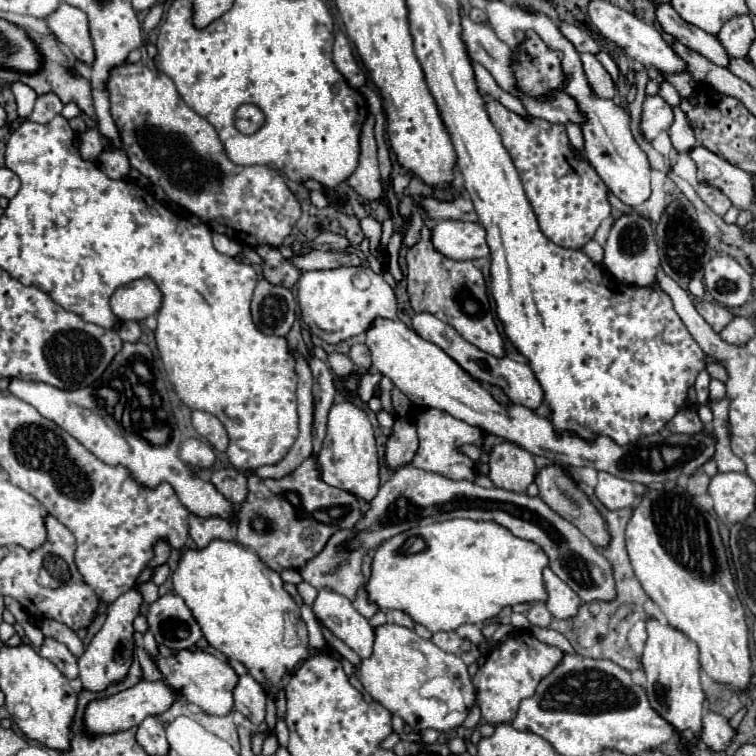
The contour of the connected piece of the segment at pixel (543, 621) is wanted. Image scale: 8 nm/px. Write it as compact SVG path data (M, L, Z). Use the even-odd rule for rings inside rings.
M534 604L530 610L528 610L528 620L534 624L534 626L548 626L550 620L552 620L552 614L548 612L546 604Z

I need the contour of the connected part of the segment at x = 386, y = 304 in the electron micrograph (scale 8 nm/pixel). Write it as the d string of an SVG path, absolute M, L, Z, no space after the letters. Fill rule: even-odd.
M332 268L332 270L314 270L304 272L298 280L298 302L302 310L302 322L328 344L338 344L348 336L366 334L376 318L396 318L396 296L394 290L386 284L386 280L374 274L370 268L364 268L370 284L366 288L358 288L354 284L354 276L360 268Z

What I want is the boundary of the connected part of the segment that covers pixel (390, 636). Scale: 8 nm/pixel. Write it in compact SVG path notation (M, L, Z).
M384 624L376 628L374 652L368 660L360 662L360 666L356 668L356 676L376 702L380 702L386 710L400 716L406 724L418 730L424 730L424 728L434 728L438 732L456 730L458 726L462 726L470 708L476 702L476 692L470 680L468 668L460 656L448 654L440 650L434 642L420 638L414 630L396 626L396 624Z

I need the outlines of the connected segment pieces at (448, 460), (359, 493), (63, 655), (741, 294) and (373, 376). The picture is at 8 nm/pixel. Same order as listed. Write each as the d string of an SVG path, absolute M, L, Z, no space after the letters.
M436 408L430 410L418 410L416 418L416 428L418 428L418 438L420 438L420 448L412 460L414 466L428 470L428 472L436 472L436 474L446 474L452 480L474 480L476 478L476 466L474 462L464 456L458 448L462 444L482 444L482 430L442 412Z
M340 400L330 408L328 432L322 442L320 452L314 456L320 478L334 488L350 492L352 496L364 500L366 504L378 494L380 488L380 462L378 448L374 440L372 424L364 410L356 408L350 400Z
M46 638L42 648L40 648L40 654L44 658L48 658L50 662L54 662L54 666L68 678L68 680L74 680L78 678L78 660L76 656L72 656L72 652L60 644L60 642L54 642L52 638Z
M714 256L704 266L704 282L710 296L728 308L742 306L752 294L750 274L732 256Z
M364 370L362 378L360 378L360 400L364 404L368 404L368 400L374 396L374 388L380 384L382 380L382 374L380 372L374 372L374 370Z

